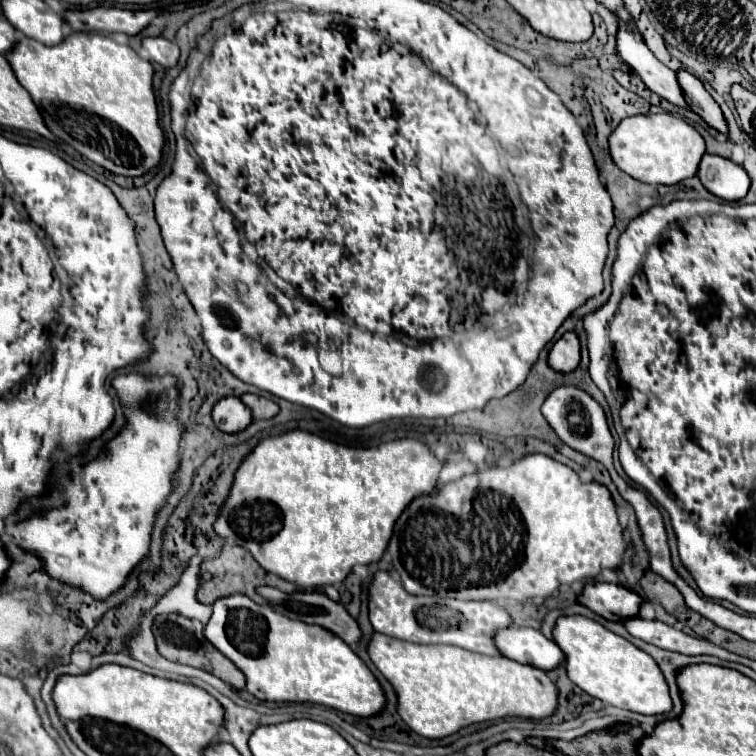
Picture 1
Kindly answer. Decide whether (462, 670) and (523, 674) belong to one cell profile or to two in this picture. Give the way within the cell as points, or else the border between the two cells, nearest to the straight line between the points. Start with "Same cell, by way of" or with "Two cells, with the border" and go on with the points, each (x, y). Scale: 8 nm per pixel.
Same cell, by way of (491, 684)

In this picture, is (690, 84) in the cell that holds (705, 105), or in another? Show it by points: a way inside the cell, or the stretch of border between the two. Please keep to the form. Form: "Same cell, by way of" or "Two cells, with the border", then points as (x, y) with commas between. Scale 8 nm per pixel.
Same cell, by way of (697, 95)

